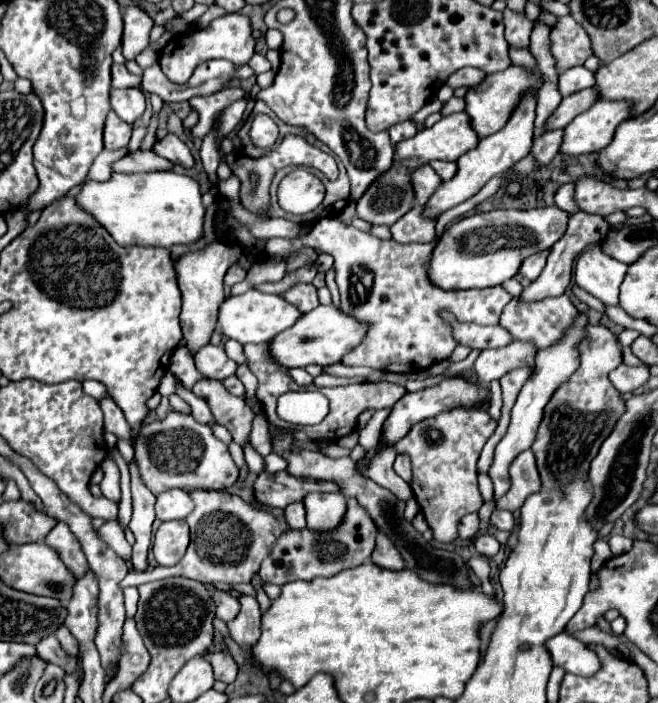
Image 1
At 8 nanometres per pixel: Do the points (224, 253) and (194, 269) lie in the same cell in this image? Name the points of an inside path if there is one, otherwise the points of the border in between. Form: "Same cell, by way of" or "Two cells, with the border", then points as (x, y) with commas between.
Same cell, by way of (209, 264)

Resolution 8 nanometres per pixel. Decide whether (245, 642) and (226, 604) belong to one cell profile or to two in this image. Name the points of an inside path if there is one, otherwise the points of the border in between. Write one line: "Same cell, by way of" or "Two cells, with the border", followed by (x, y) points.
Two cells, with the border (226, 623), (228, 621), (234, 620), (235, 616), (237, 616), (237, 614), (239, 613), (240, 604), (238, 599)

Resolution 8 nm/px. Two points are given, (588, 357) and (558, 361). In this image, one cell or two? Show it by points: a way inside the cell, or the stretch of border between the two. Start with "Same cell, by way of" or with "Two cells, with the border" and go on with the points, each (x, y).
Two cells, with the border (556, 389), (561, 384), (567, 382), (571, 374), (579, 367), (579, 351), (576, 349), (576, 345), (583, 339), (584, 330)

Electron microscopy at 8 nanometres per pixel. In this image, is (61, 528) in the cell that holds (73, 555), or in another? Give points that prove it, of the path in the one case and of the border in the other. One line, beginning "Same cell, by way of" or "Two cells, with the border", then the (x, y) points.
Same cell, by way of (66, 543)

